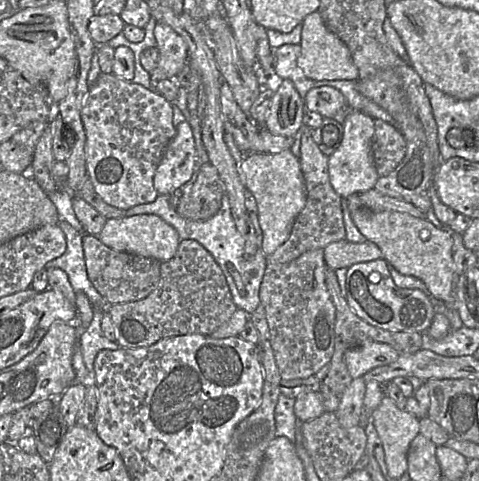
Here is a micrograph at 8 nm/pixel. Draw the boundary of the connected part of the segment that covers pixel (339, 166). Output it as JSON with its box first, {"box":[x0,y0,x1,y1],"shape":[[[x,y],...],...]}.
{"box":[328,110,379,198],"shape":[[[352,110],[343,123],[343,139],[335,152],[329,156],[328,162],[330,183],[342,198],[374,189],[379,178],[372,154],[374,124],[374,118],[356,110]]]}

